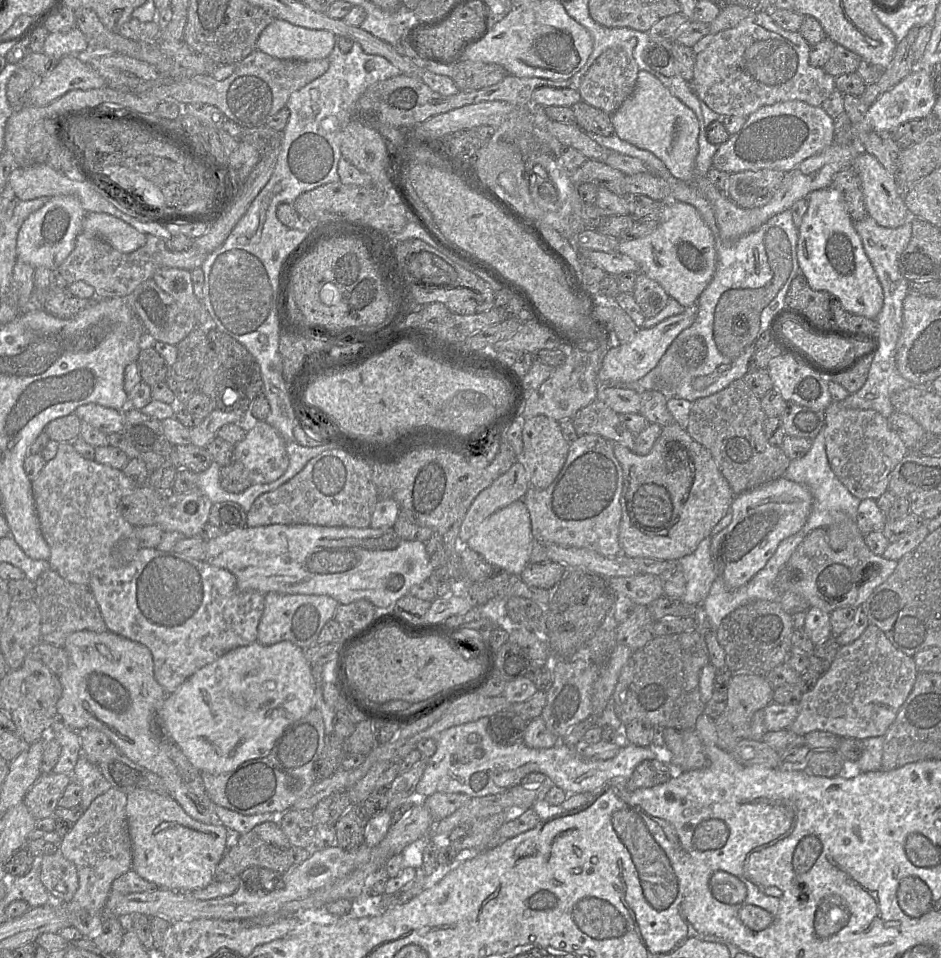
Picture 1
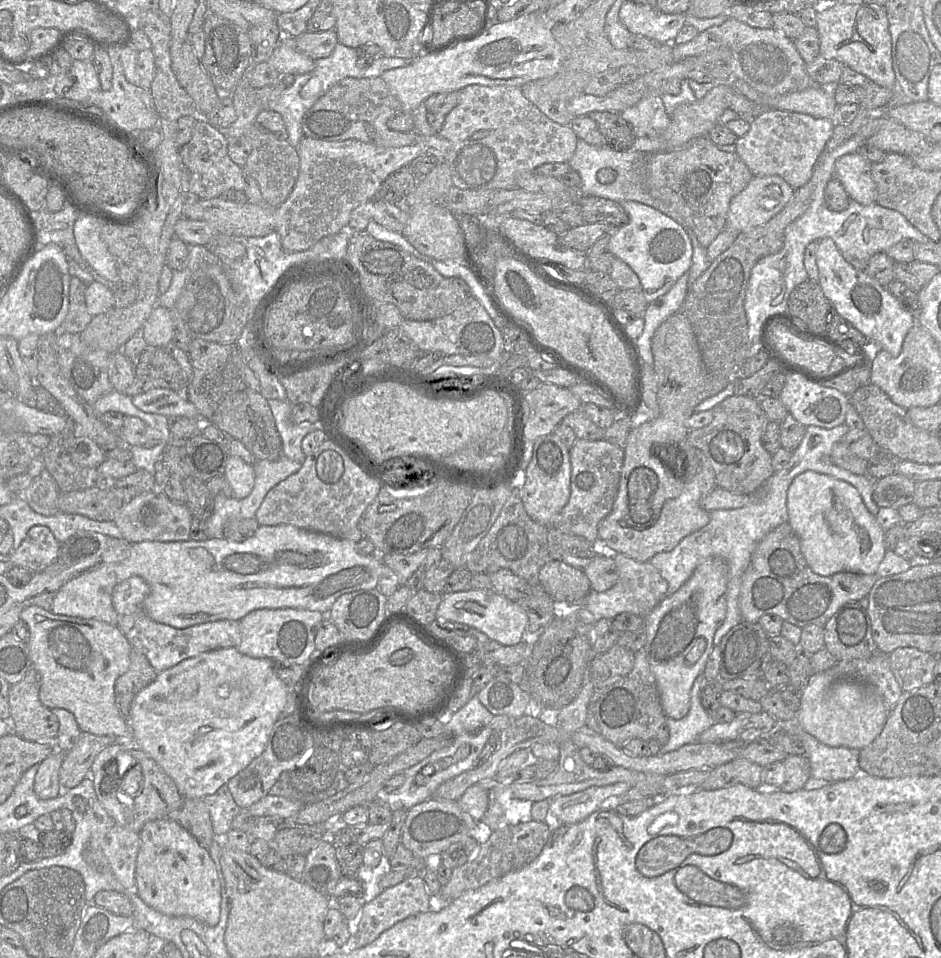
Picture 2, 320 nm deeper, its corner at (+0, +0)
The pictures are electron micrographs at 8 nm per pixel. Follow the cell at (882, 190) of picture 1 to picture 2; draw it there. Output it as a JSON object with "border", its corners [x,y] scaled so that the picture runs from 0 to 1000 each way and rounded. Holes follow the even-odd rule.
{"border":[[[912,160],[899,161],[892,164],[887,169],[887,185],[895,191],[903,209],[916,214],[931,212],[932,198],[927,186],[927,170]]]}

